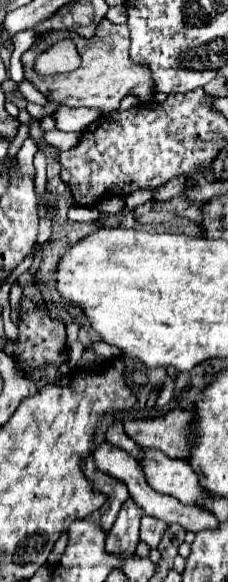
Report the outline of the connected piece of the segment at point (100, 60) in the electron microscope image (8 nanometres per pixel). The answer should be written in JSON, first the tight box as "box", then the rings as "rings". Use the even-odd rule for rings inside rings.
{"box":[22,17,154,113],"rings":[[[106,17],[98,23],[96,27],[96,35],[86,39],[74,31],[52,31],[50,35],[42,35],[36,39],[36,43],[22,55],[22,65],[24,65],[24,73],[26,79],[32,81],[46,99],[50,101],[58,101],[62,105],[68,107],[96,107],[102,109],[102,113],[112,113],[120,107],[122,97],[126,97],[128,93],[136,95],[142,103],[144,101],[152,101],[154,93],[152,93],[152,75],[148,73],[148,69],[144,69],[142,65],[132,65],[130,53],[130,37],[128,37],[128,27],[126,25],[114,25],[112,21],[108,21]],[[60,39],[72,39],[78,47],[78,53],[82,57],[82,63],[76,71],[72,73],[64,73],[64,75],[54,75],[54,77],[42,77],[34,71],[34,61],[48,51],[56,41]]]}

